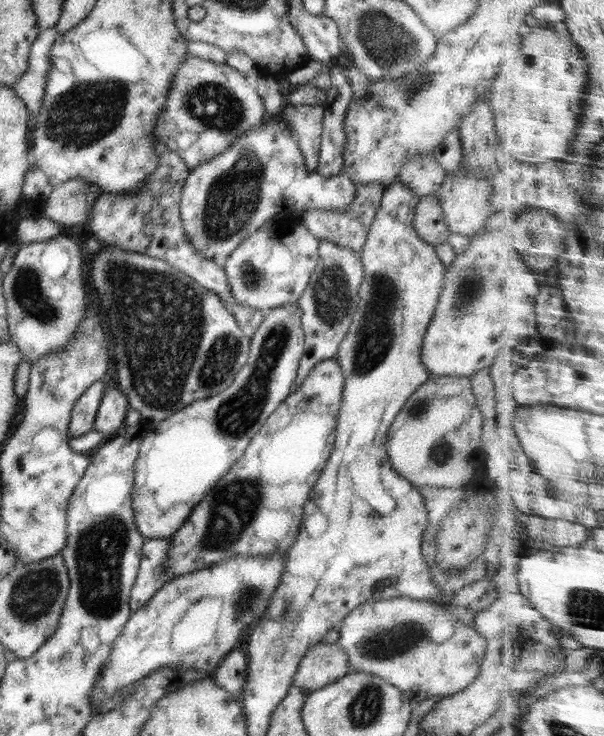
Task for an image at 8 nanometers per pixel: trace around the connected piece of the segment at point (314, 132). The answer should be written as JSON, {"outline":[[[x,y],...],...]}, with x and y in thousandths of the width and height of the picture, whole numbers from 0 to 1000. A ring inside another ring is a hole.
{"outline":[[[535,143],[470,144],[465,160],[487,179],[510,234],[520,235],[528,223],[531,179],[535,175]]]}

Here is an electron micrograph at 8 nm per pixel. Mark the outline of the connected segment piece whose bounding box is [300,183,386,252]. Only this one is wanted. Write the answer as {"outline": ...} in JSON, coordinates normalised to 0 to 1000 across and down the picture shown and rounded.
{"outline":[[[588,249],[588,251],[591,260],[586,272],[576,283],[571,283],[566,288],[530,284],[507,285],[497,302],[510,311],[510,315],[517,317],[517,321],[523,321],[530,327],[543,326],[550,332],[560,332],[566,337],[579,337],[589,342],[596,342],[603,334],[623,287],[627,284],[634,258],[639,255],[639,251],[629,249]]]}

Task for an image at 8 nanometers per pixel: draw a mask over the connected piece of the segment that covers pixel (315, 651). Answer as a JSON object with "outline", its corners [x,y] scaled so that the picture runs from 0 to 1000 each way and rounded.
{"outline":[[[531,872],[498,894],[483,929],[512,943],[578,913],[576,890],[570,882],[558,874]]]}

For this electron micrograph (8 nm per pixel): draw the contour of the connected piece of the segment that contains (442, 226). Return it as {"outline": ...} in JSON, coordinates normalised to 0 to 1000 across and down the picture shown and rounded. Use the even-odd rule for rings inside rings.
{"outline":[[[722,264],[694,268],[684,308],[690,319],[712,334],[722,336],[742,327],[743,310],[737,303],[732,281]]]}

